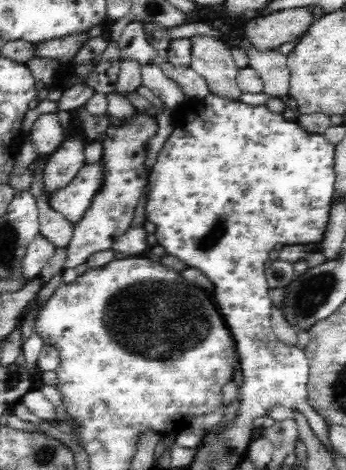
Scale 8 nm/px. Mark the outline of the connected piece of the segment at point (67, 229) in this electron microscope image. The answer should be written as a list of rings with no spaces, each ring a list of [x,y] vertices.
[[[47,157],[43,158],[40,164],[36,164],[32,168],[33,186],[31,186],[30,192],[38,204],[40,234],[47,238],[49,242],[52,242],[56,248],[66,248],[74,232],[74,225],[65,219],[65,215],[50,209],[50,204],[44,198],[42,175]]]

